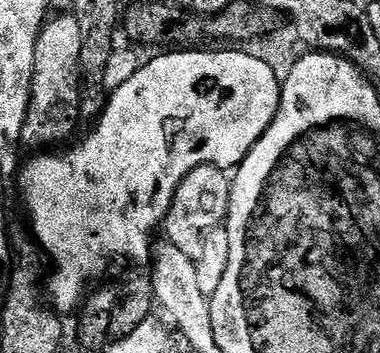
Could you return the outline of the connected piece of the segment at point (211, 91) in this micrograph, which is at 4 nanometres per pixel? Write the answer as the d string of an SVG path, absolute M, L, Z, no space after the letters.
M176 48L171 52L160 52L157 58L152 58L143 63L141 65L140 70L138 72L134 72L134 76L130 76L130 80L126 80L126 84L122 84L122 88L118 88L117 90L111 91L107 95L106 101L104 103L104 111L100 114L100 117L95 119L92 131L89 132L88 135L85 136L84 139L81 140L77 146L69 145L67 149L68 151L65 154L56 154L60 152L36 152L31 155L32 159L29 160L28 163L25 164L24 167L20 170L20 194L24 197L24 206L28 209L28 218L32 221L32 234L31 237L34 239L37 246L40 247L41 251L46 255L47 261L48 258L53 262L56 267L52 270L52 279L48 282L48 290L46 286L46 294L50 299L51 305L55 307L57 311L61 315L67 316L68 313L75 311L77 307L83 303L86 295L89 293L90 287L93 285L92 278L100 278L104 273L108 270L108 261L111 258L129 258L132 262L144 262L147 263L149 261L150 255L154 249L154 239L157 237L155 234L158 234L158 231L161 229L163 220L165 216L168 214L168 209L170 208L170 204L174 200L174 192L178 188L178 184L182 184L182 180L186 180L186 176L190 173L194 168L198 168L199 166L219 166L221 168L235 168L240 165L240 161L244 159L250 153L250 151L254 148L254 144L258 144L258 140L261 136L266 132L266 128L270 128L270 124L275 120L276 113L278 112L278 108L280 107L280 87L282 85L282 78L279 73L276 71L275 65L270 61L267 62L264 58L259 58L256 54L247 54L247 49L244 48Z

